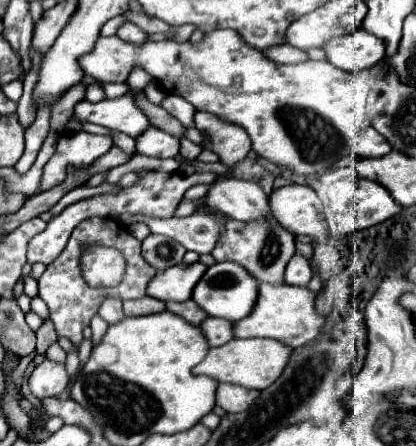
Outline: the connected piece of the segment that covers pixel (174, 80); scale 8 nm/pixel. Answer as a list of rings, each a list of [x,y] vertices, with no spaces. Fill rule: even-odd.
[[[234,30],[208,32],[204,40],[196,46],[190,42],[178,44],[172,40],[128,44],[118,36],[110,36],[110,38],[100,36],[92,52],[80,56],[80,68],[84,70],[86,76],[92,76],[96,82],[98,80],[126,82],[134,68],[142,68],[160,82],[164,92],[180,94],[196,110],[212,112],[228,122],[242,126],[248,132],[252,140],[252,150],[258,156],[300,176],[328,170],[334,164],[334,154],[338,156],[338,144],[340,144],[340,156],[358,154],[362,158],[378,158],[392,150],[386,138],[380,136],[370,124],[366,100],[372,88],[366,82],[362,82],[358,74],[338,70],[326,60],[320,60],[320,62],[306,60],[300,64],[276,64],[264,58],[260,50],[246,46],[244,40]]]

